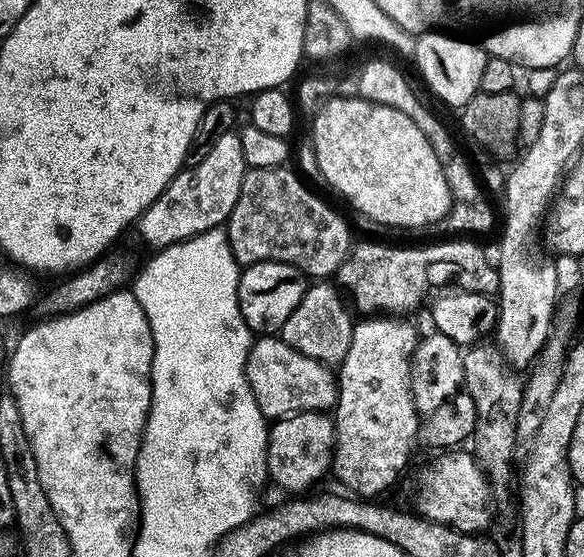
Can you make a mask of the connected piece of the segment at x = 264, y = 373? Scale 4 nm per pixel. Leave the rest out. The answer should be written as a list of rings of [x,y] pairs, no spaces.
[[[263,334],[247,355],[247,381],[264,416],[282,418],[296,412],[327,412],[336,407],[339,381],[336,373],[320,360],[293,350],[278,335]]]

